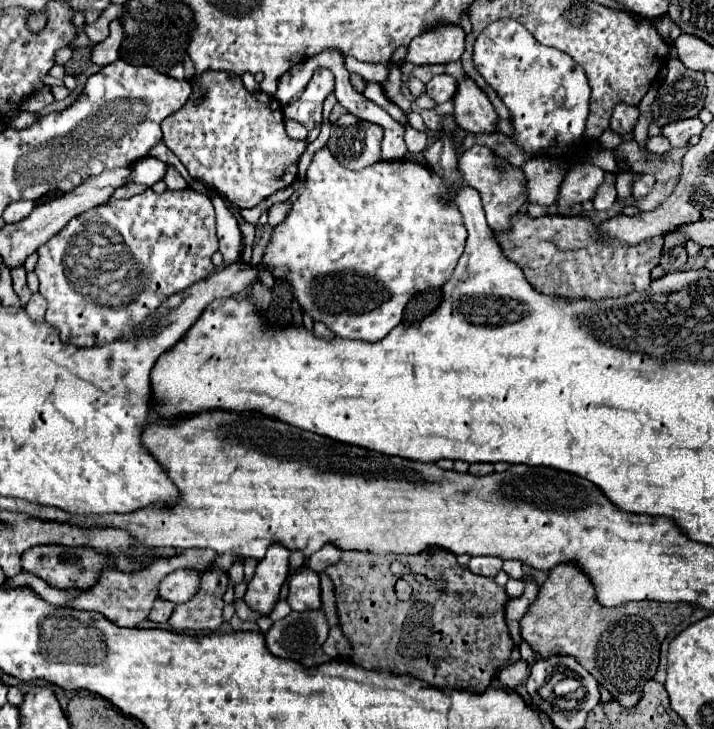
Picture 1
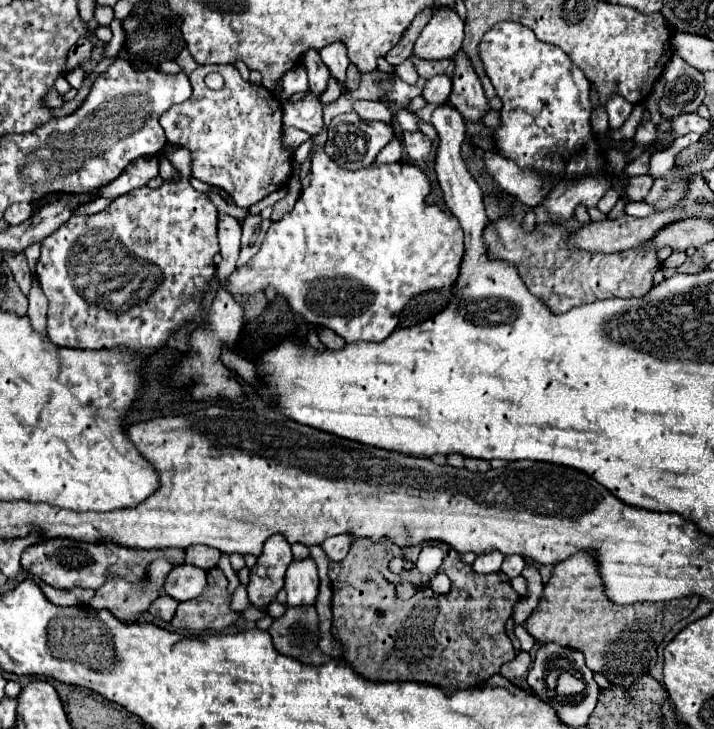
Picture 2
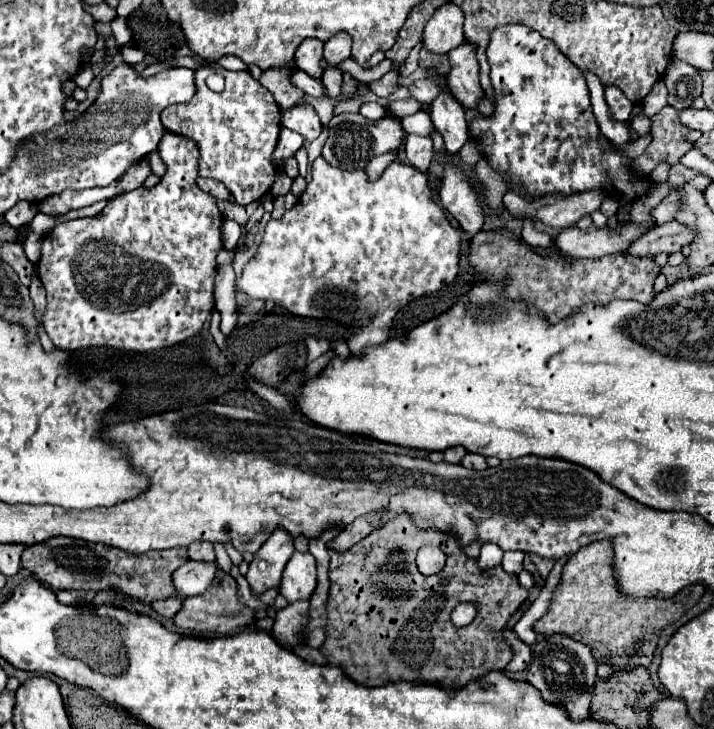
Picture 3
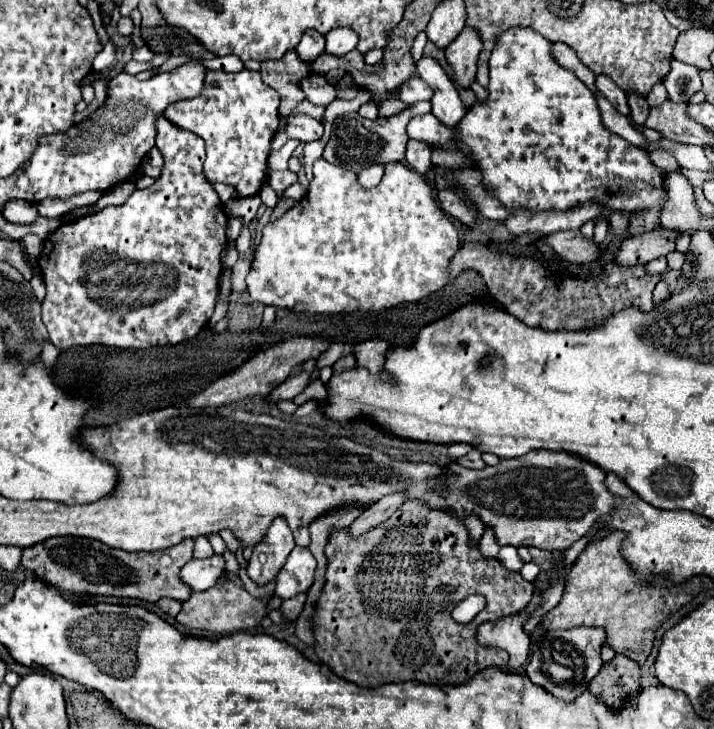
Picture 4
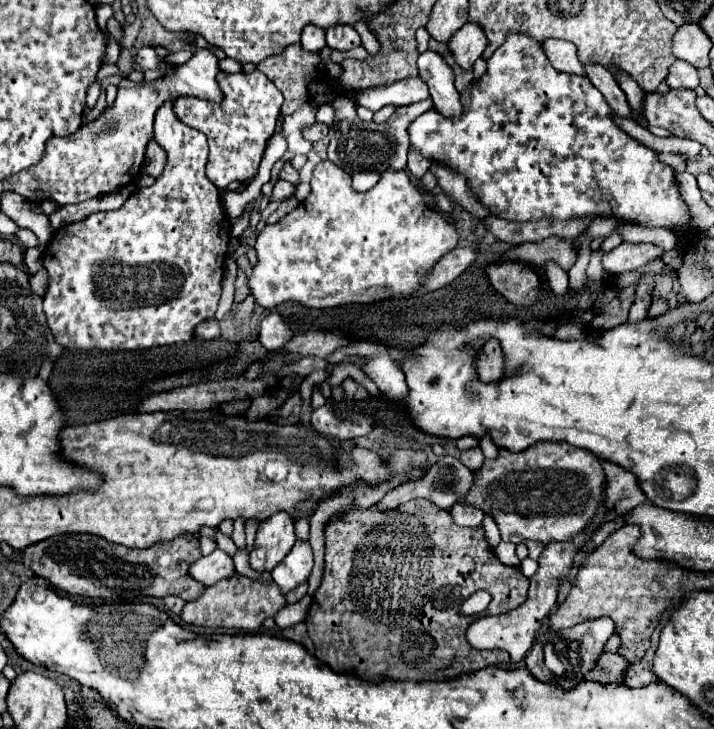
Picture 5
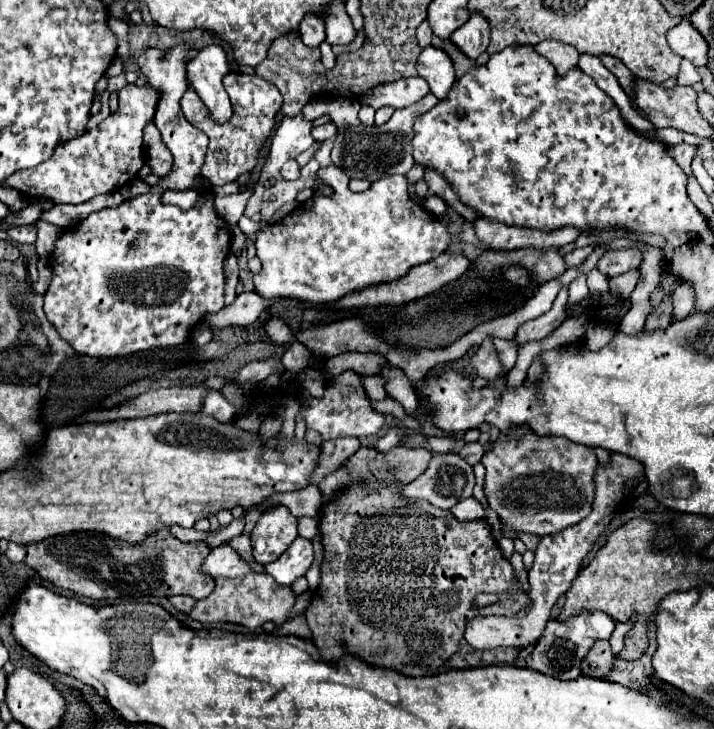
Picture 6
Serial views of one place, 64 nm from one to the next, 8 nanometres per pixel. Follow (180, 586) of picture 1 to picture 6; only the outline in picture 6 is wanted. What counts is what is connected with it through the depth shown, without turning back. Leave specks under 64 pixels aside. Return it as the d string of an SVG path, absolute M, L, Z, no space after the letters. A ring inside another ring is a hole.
M224 542L212 550L212 556L206 558L204 572L210 574L212 578L218 578L218 576L240 578L250 574L252 568L248 566L248 560L244 560L228 542Z

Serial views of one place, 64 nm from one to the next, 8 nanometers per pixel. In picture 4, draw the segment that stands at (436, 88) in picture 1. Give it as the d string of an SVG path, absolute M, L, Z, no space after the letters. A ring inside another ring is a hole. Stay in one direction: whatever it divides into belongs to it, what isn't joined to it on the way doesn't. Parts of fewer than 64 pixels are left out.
M410 78L400 88L396 88L394 92L388 92L380 98L372 98L372 102L382 104L384 100L390 100L390 98L402 100L404 104L416 104L420 100L430 100L432 98L432 88L422 78Z

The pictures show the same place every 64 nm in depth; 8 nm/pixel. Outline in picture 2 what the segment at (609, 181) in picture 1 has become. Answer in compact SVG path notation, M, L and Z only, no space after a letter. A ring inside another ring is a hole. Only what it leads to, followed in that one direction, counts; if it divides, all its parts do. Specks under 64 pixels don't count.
M613 188L609 189L608 192L604 194L604 198L600 200L600 204L598 204L598 210L600 210L602 214L607 215L613 209L619 198L620 194L618 191Z

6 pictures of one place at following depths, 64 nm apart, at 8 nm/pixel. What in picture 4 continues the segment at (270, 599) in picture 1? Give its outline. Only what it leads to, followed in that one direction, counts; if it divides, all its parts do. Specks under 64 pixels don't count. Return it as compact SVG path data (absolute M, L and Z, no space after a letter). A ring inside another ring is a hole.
M272 520L268 526L268 532L264 534L264 540L256 544L252 558L248 560L248 574L254 582L266 584L268 580L274 580L276 572L284 566L288 554L294 550L296 542L292 536L292 530L288 528L286 520Z

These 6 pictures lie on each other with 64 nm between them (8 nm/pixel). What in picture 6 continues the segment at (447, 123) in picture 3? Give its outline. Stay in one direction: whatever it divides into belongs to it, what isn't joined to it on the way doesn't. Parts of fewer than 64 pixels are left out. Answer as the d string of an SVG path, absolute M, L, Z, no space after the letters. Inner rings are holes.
M426 46L418 56L416 70L418 70L418 76L422 76L428 82L430 92L436 98L444 100L448 96L448 90L452 88L456 74L454 74L454 64L444 50Z

